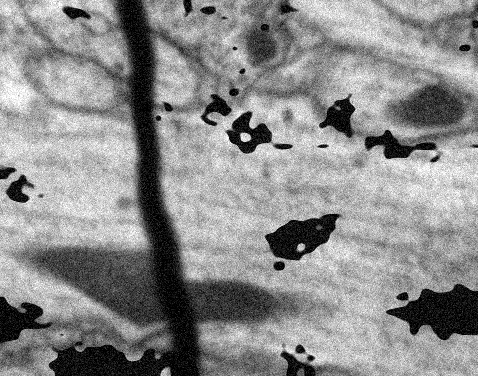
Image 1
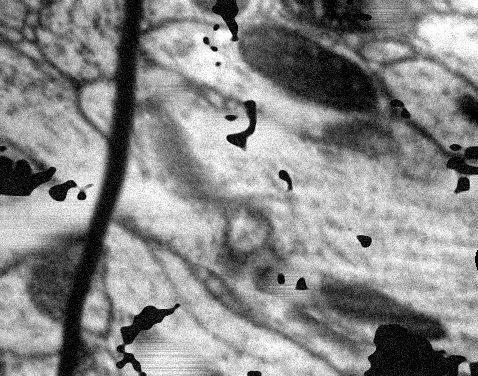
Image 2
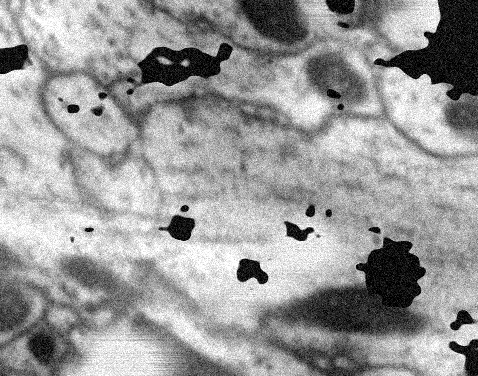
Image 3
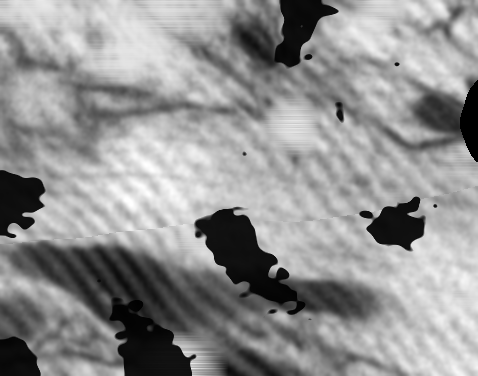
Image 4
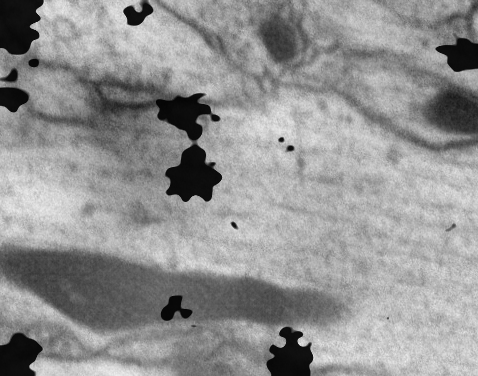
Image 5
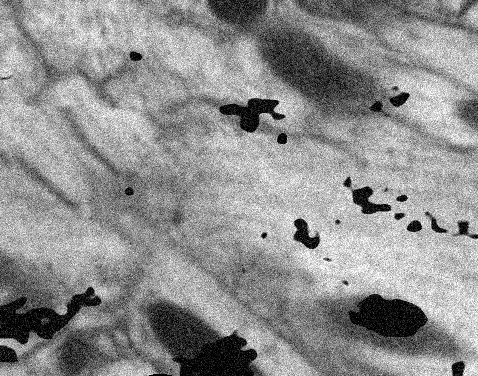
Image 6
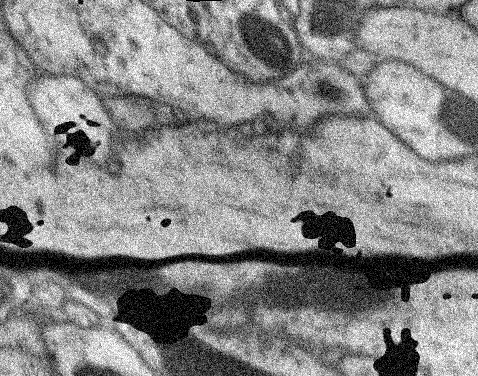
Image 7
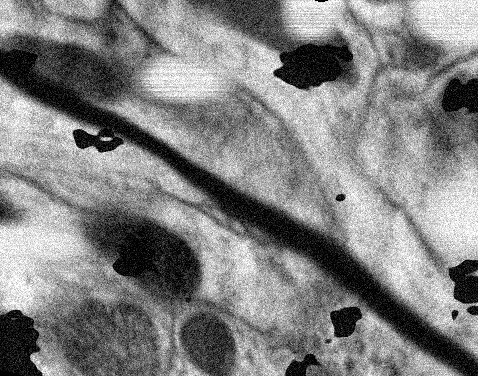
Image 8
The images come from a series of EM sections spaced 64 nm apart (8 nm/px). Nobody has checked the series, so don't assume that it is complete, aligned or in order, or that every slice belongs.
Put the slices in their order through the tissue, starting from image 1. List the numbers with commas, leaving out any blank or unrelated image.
1, 5, 4, 7, 3, 6, 8, 2

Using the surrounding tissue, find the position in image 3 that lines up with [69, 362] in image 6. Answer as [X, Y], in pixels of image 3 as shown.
[48, 353]

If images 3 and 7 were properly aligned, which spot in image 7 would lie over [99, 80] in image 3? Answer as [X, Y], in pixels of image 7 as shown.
[97, 92]

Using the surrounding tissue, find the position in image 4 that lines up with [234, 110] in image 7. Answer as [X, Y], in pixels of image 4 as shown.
[229, 98]

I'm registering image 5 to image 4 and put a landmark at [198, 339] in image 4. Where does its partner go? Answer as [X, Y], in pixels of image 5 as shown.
[171, 330]

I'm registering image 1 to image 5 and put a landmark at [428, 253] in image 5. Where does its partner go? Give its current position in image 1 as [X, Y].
[410, 258]

